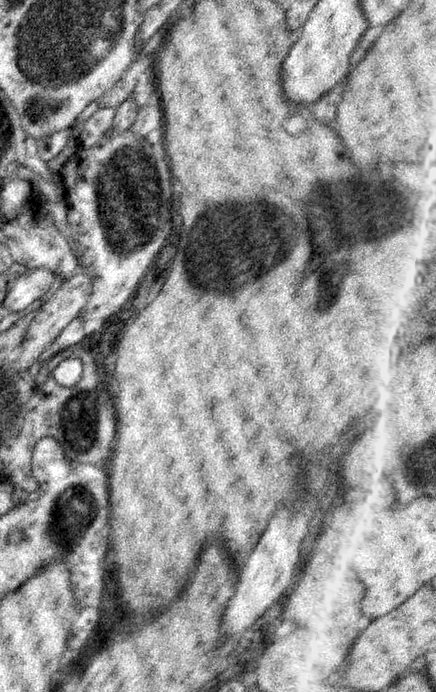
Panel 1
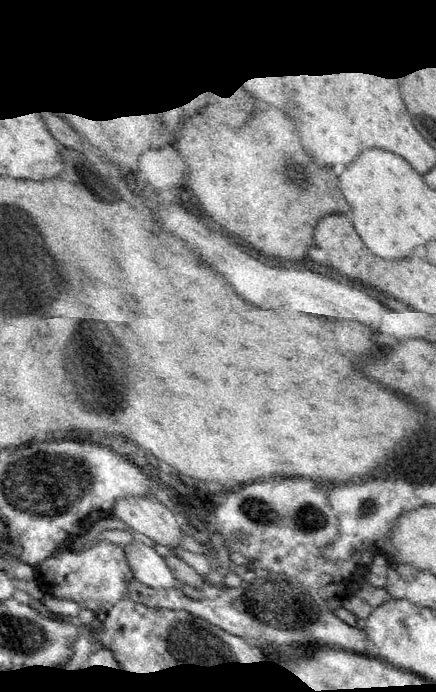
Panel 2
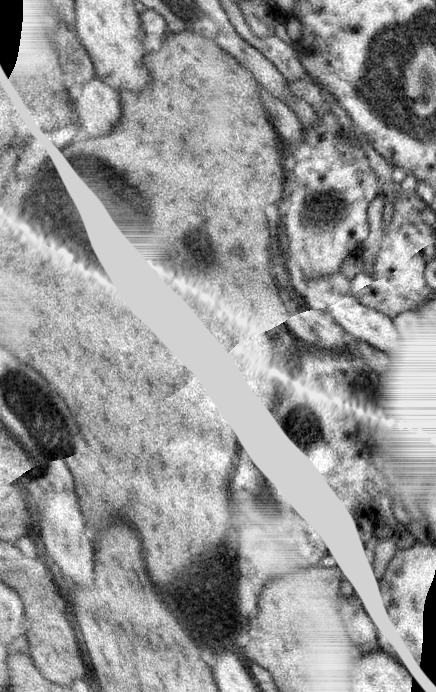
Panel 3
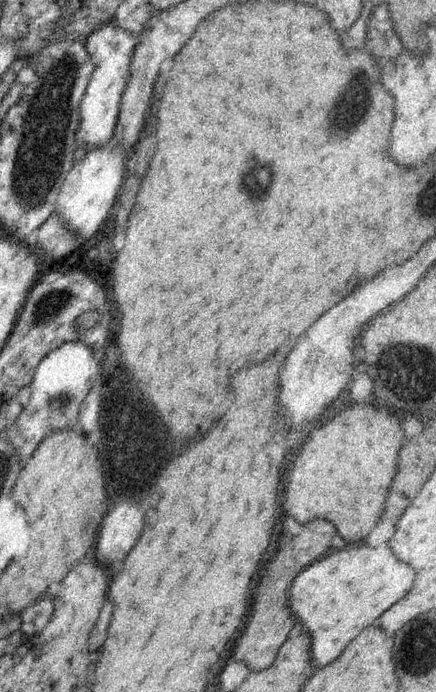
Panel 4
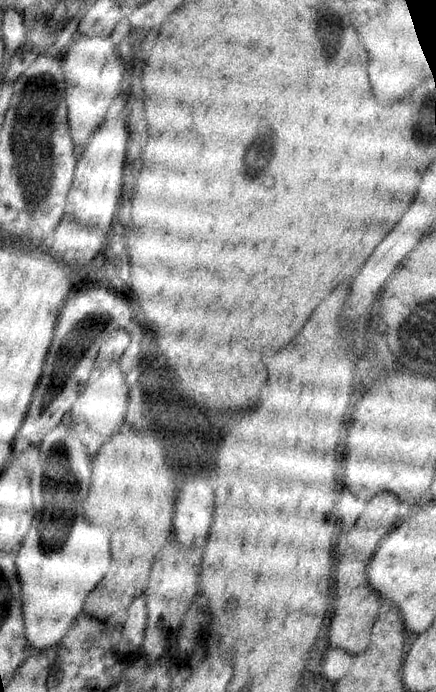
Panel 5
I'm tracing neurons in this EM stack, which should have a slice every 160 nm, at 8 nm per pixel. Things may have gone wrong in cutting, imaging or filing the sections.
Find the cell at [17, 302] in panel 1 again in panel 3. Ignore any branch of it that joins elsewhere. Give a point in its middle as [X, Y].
[361, 323]

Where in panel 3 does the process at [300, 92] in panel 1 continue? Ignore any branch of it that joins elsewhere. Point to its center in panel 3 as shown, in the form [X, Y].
[107, 26]

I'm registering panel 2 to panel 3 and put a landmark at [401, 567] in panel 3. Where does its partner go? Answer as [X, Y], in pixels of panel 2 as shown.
[382, 619]

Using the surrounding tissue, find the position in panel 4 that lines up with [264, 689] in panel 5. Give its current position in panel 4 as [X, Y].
[158, 691]

